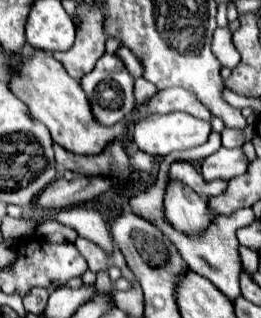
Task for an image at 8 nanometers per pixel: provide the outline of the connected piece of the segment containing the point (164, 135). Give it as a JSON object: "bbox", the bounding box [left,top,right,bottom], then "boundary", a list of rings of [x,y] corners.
{"bbox":[134,112,210,156],"boundary":[[[184,112],[150,116],[134,126],[134,142],[152,156],[166,156],[174,150],[188,150],[208,140],[210,122]]]}

